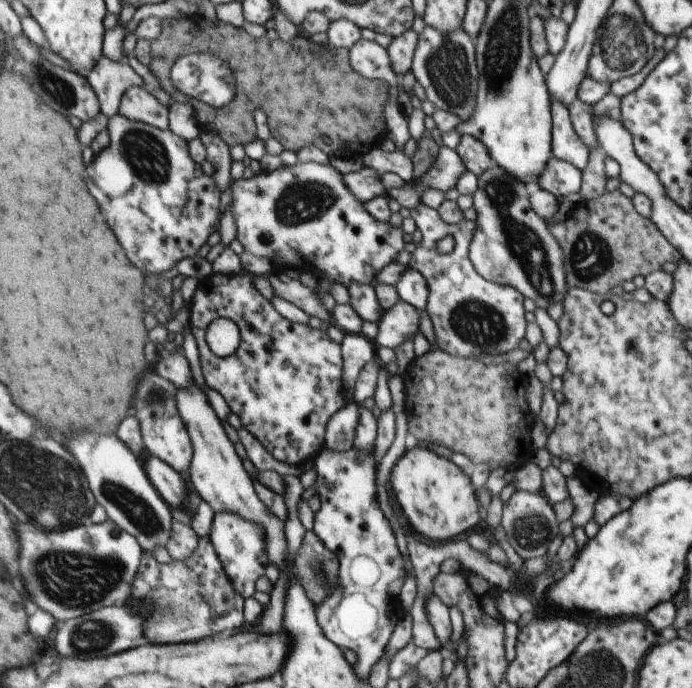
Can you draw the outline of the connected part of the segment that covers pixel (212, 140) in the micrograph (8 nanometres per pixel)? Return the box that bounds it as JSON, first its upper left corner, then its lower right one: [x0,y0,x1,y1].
[198,130,233,193]

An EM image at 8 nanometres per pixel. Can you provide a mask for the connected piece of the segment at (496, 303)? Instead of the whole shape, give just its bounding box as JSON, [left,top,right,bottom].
[405,203,528,358]

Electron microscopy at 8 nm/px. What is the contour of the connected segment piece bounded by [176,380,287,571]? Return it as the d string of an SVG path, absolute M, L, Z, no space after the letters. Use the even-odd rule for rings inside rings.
M193 380L187 387L177 389L176 402L193 446L191 469L186 476L192 490L213 506L215 514L238 513L242 518L258 523L265 534L265 551L268 553L269 562L276 564L281 571L285 565L287 545L284 522L271 513L256 495L251 476L244 469L243 460L238 457L234 443L226 435L222 421L212 409L206 392Z

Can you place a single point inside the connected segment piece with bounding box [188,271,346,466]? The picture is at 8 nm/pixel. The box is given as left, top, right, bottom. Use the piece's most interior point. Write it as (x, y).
(285, 381)

